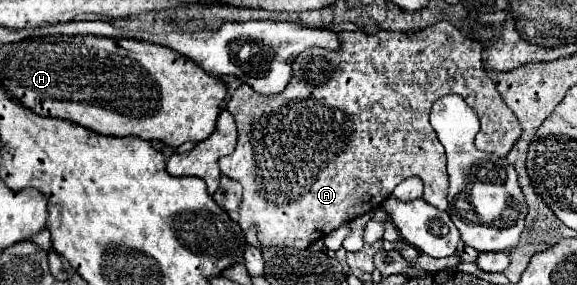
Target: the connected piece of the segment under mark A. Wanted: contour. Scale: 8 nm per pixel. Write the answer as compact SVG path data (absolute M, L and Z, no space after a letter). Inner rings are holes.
M441 22L441 24L431 24L419 32L377 32L377 34L367 34L361 30L355 32L339 32L339 42L341 48L339 50L327 50L327 48L307 48L303 50L295 60L293 60L293 74L289 84L285 86L283 92L279 94L259 94L255 92L249 84L241 84L229 98L227 110L233 114L235 122L237 122L237 146L233 150L233 154L223 156L219 160L219 168L221 174L237 180L243 186L243 202L239 206L239 224L243 230L255 228L257 230L257 238L263 246L293 246L293 248L307 248L313 240L325 238L329 232L337 230L341 224L345 224L347 220L355 220L357 216L363 216L367 212L377 210L385 198L391 196L393 188L409 178L409 176L419 176L425 184L425 194L423 198L433 204L439 210L447 210L447 190L449 190L449 176L447 176L446 155L443 152L443 146L439 144L435 130L429 126L429 110L433 106L435 100L439 100L441 96L447 94L461 94L463 100L477 112L479 120L481 120L481 130L477 134L477 148L489 154L497 154L497 156L507 156L507 152L513 148L513 144L517 142L517 138L521 136L521 126L517 122L517 116L513 114L513 110L501 100L501 94L495 86L495 82L491 78L485 76L485 68L481 64L481 42L467 38L465 34L461 34L453 24L449 22Z

